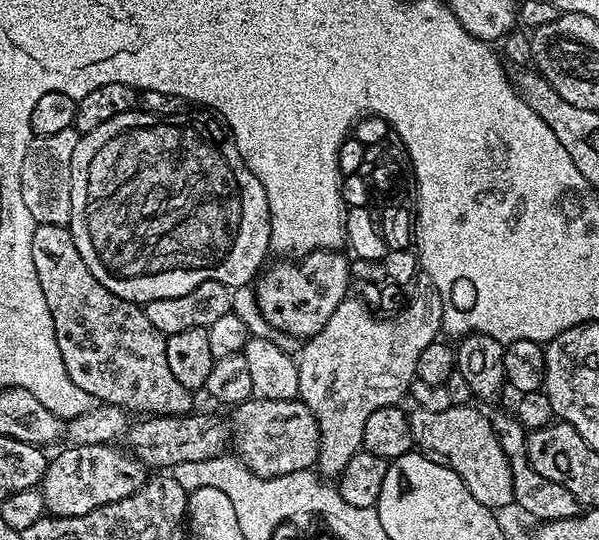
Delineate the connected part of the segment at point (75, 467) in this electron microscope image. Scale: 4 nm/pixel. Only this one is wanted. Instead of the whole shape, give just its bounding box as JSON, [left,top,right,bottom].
[41,444,149,518]

